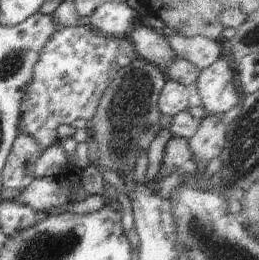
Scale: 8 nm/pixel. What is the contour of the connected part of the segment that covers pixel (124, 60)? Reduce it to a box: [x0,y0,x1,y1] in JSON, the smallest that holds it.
[18,26,139,152]

